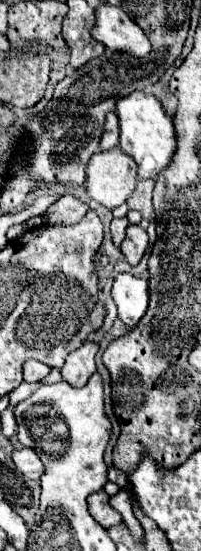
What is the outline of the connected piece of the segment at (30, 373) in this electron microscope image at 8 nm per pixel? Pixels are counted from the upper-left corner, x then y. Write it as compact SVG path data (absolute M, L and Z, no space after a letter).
M27 361L27 363L25 363L23 379L25 379L27 383L37 383L37 381L45 379L49 373L51 373L51 369L49 369L45 363L39 363L39 361Z

